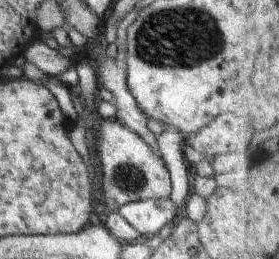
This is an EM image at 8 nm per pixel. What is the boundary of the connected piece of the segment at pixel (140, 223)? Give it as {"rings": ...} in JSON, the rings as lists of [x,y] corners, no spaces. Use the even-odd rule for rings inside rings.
{"rings":[[[171,198],[134,201],[120,206],[118,211],[143,239],[154,236],[164,225],[172,225],[181,213]]]}

